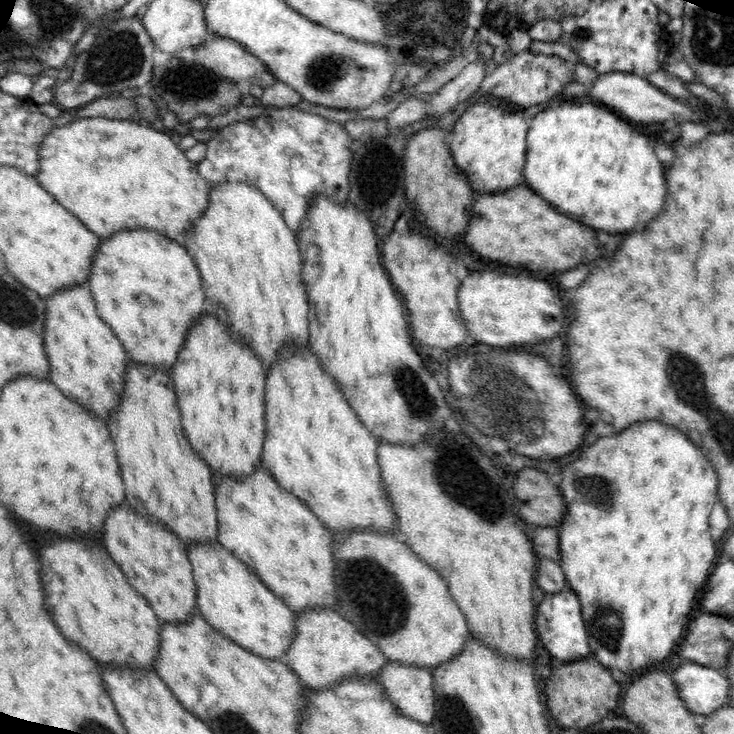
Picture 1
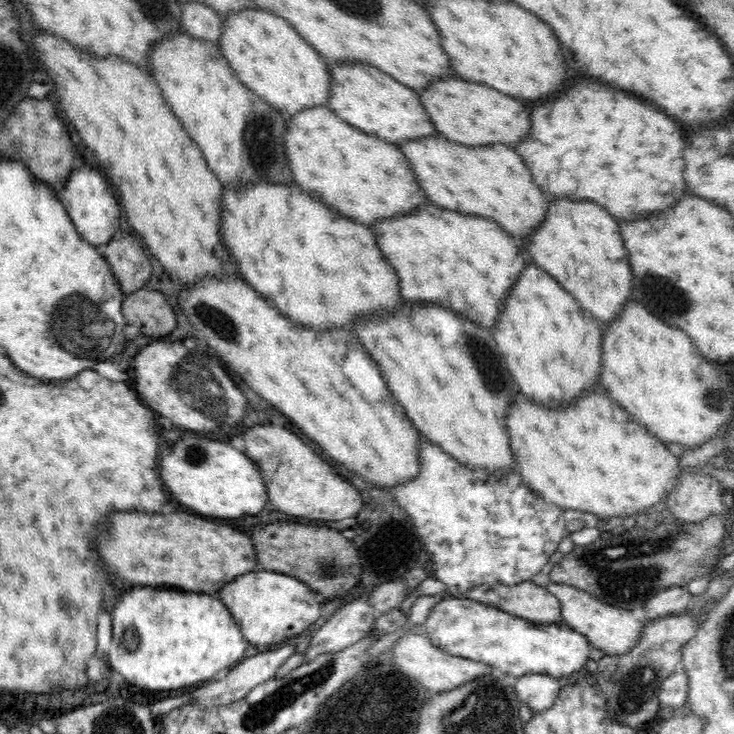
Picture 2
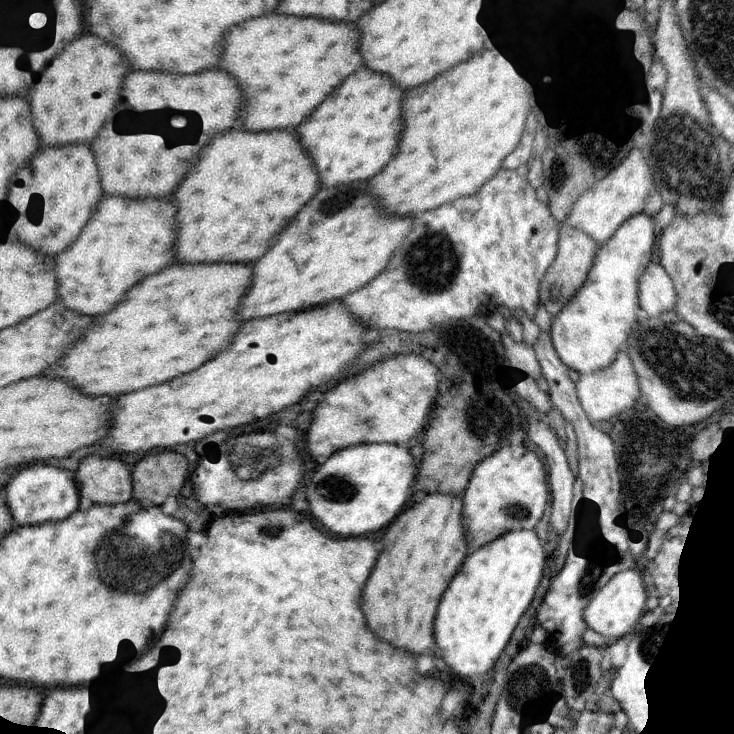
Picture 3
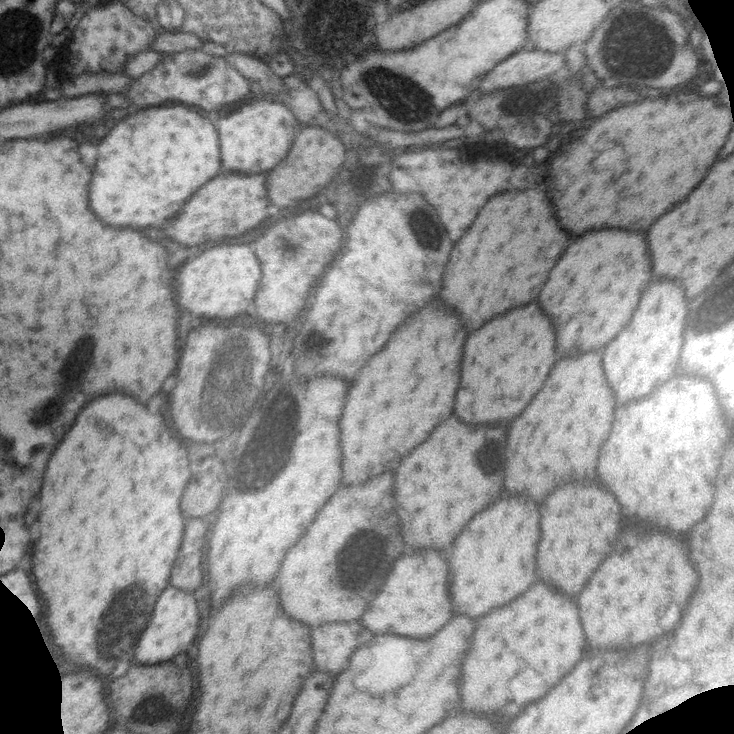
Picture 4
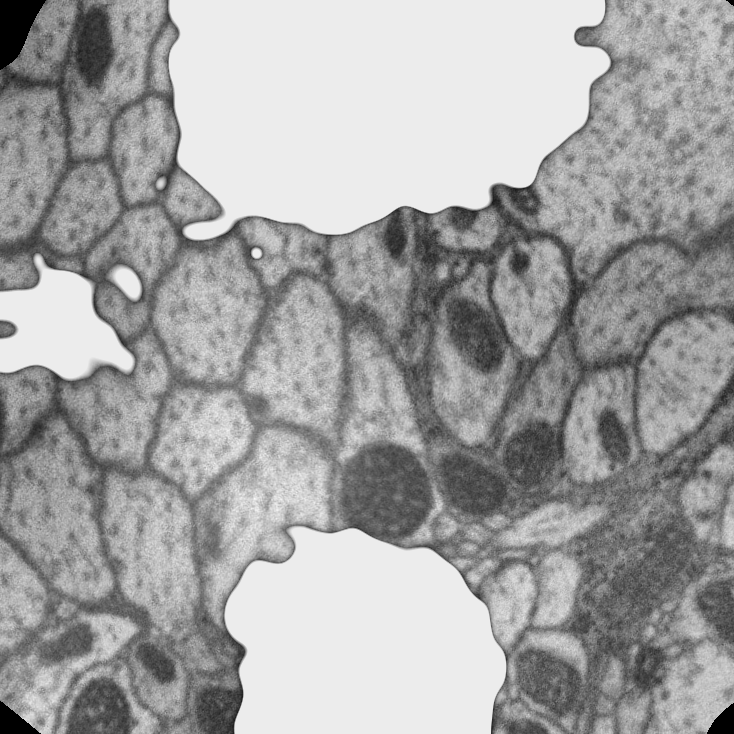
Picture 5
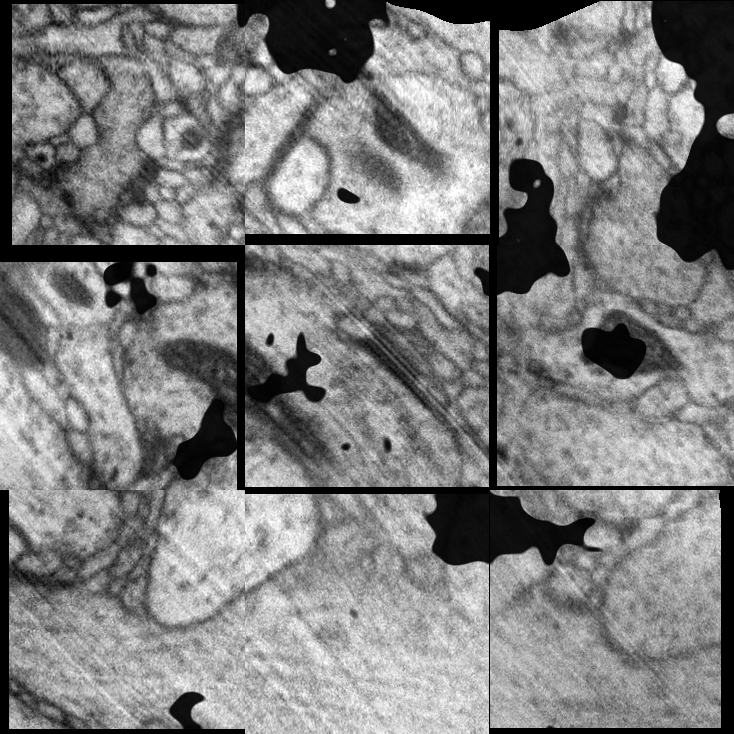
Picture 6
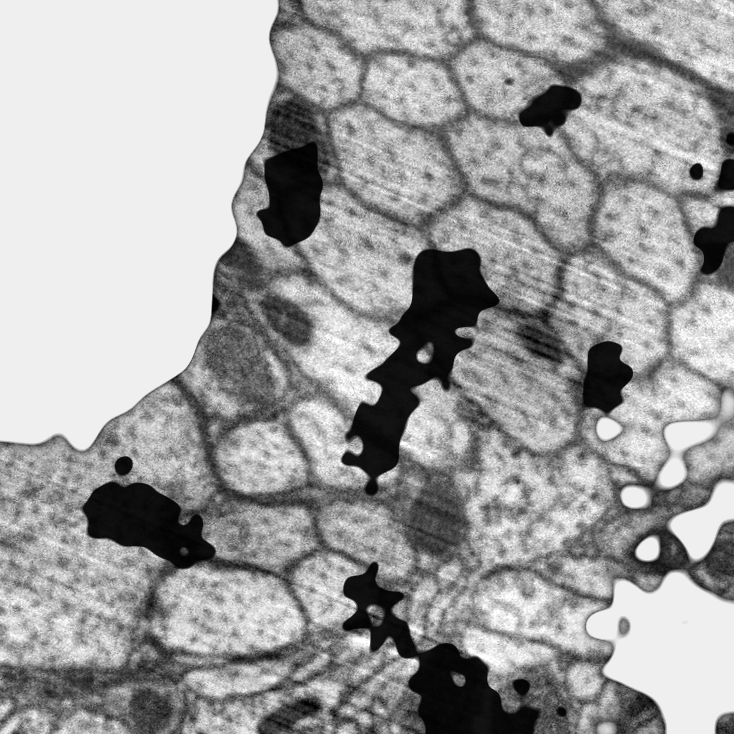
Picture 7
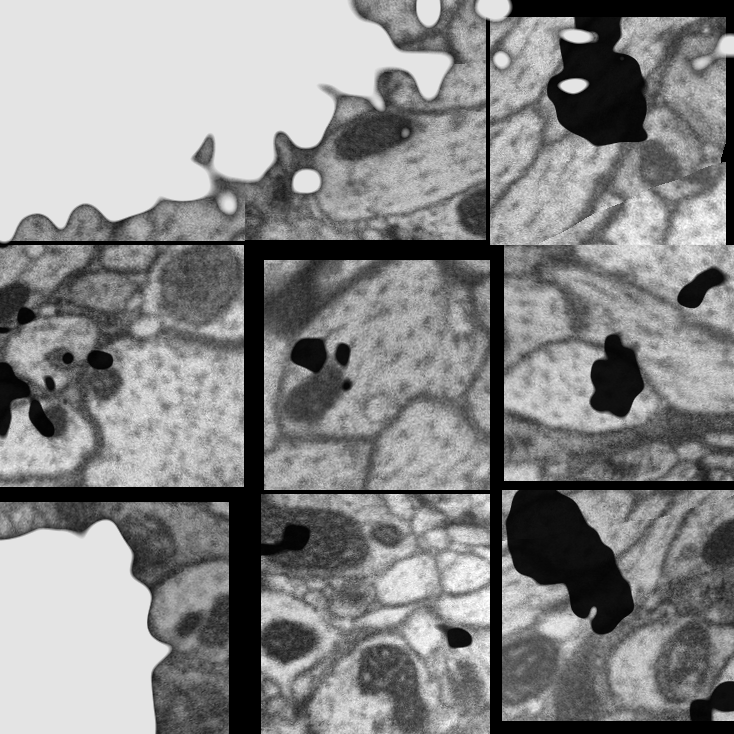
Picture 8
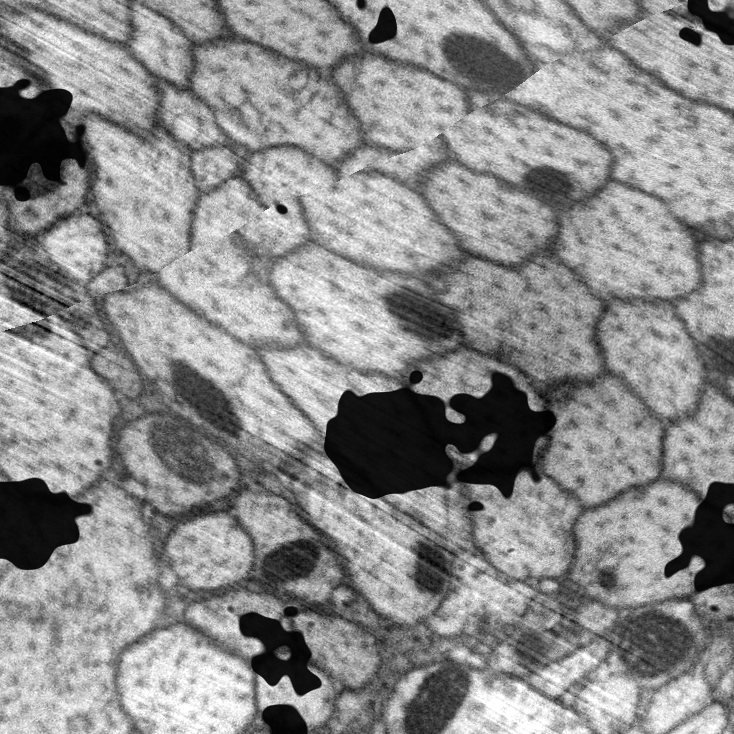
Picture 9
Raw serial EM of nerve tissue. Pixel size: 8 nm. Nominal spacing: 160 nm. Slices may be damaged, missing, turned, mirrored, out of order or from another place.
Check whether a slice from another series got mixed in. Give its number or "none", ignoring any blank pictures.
6

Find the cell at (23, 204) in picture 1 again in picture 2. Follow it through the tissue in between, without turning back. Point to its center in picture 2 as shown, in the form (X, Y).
(658, 376)

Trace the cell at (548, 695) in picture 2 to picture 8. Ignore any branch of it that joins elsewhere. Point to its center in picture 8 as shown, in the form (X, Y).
(424, 631)

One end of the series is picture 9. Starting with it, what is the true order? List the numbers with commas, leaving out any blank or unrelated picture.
9, 4, 1, 7, 2, 3, 5, 8

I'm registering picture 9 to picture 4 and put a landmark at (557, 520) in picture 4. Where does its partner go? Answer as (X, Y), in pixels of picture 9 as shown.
(447, 211)

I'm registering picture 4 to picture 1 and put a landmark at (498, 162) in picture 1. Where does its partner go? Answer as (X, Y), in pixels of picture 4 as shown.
(239, 160)

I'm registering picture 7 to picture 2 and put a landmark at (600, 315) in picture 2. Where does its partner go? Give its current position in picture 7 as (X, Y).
(647, 277)

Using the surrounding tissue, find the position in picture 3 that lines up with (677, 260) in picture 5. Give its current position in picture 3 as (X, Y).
(390, 651)

